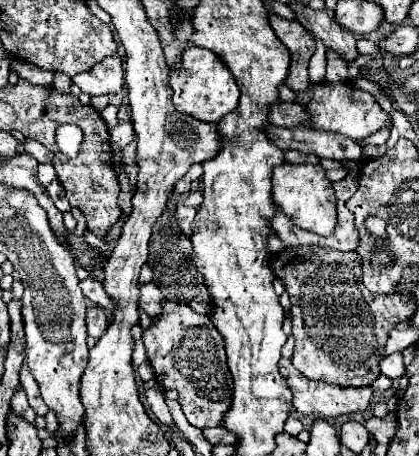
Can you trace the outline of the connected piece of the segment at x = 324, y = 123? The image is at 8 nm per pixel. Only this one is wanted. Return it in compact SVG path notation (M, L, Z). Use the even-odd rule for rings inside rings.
M320 82L320 84L314 84L312 90L314 94L312 94L312 100L306 104L306 108L312 114L310 126L316 130L336 132L352 140L358 140L392 124L392 116L380 108L380 104L372 98L370 92L358 88L354 82L338 82L338 84Z

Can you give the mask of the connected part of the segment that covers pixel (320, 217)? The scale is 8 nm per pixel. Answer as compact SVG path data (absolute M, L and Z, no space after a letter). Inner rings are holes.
M278 166L272 172L272 198L298 228L330 236L336 226L336 196L322 166Z

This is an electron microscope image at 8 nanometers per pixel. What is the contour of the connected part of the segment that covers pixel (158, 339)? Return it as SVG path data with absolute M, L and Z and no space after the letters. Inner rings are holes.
M164 300L162 314L152 318L142 340L156 382L164 390L178 392L178 404L182 406L188 422L196 428L220 426L232 400L232 376L226 364L222 336L212 320L194 312L190 306Z

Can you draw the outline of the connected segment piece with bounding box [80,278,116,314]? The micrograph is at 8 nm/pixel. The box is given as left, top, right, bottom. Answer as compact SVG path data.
M86 278L86 280L80 282L80 288L82 288L84 296L86 296L88 300L92 300L96 306L104 308L106 314L110 314L110 312L116 308L116 302L112 302L112 298L110 298L110 294L104 290L104 284L102 284L102 282L98 282L98 280L94 280L94 278Z

